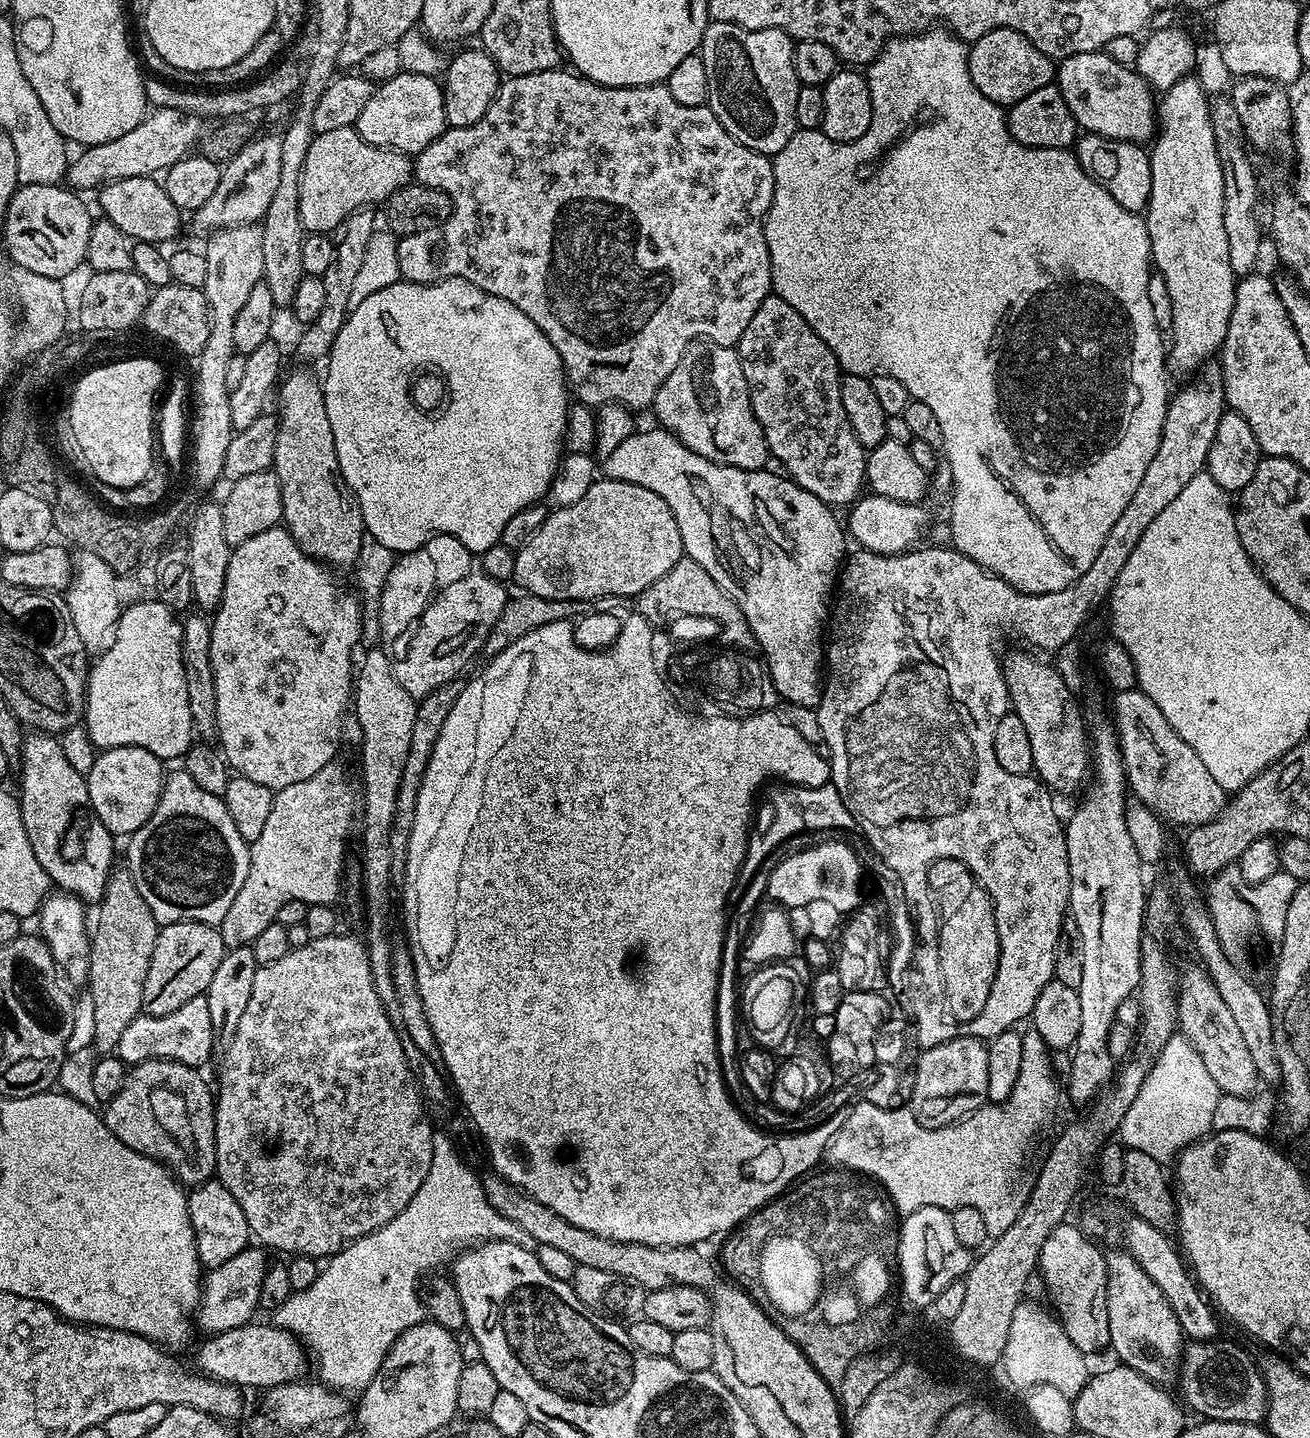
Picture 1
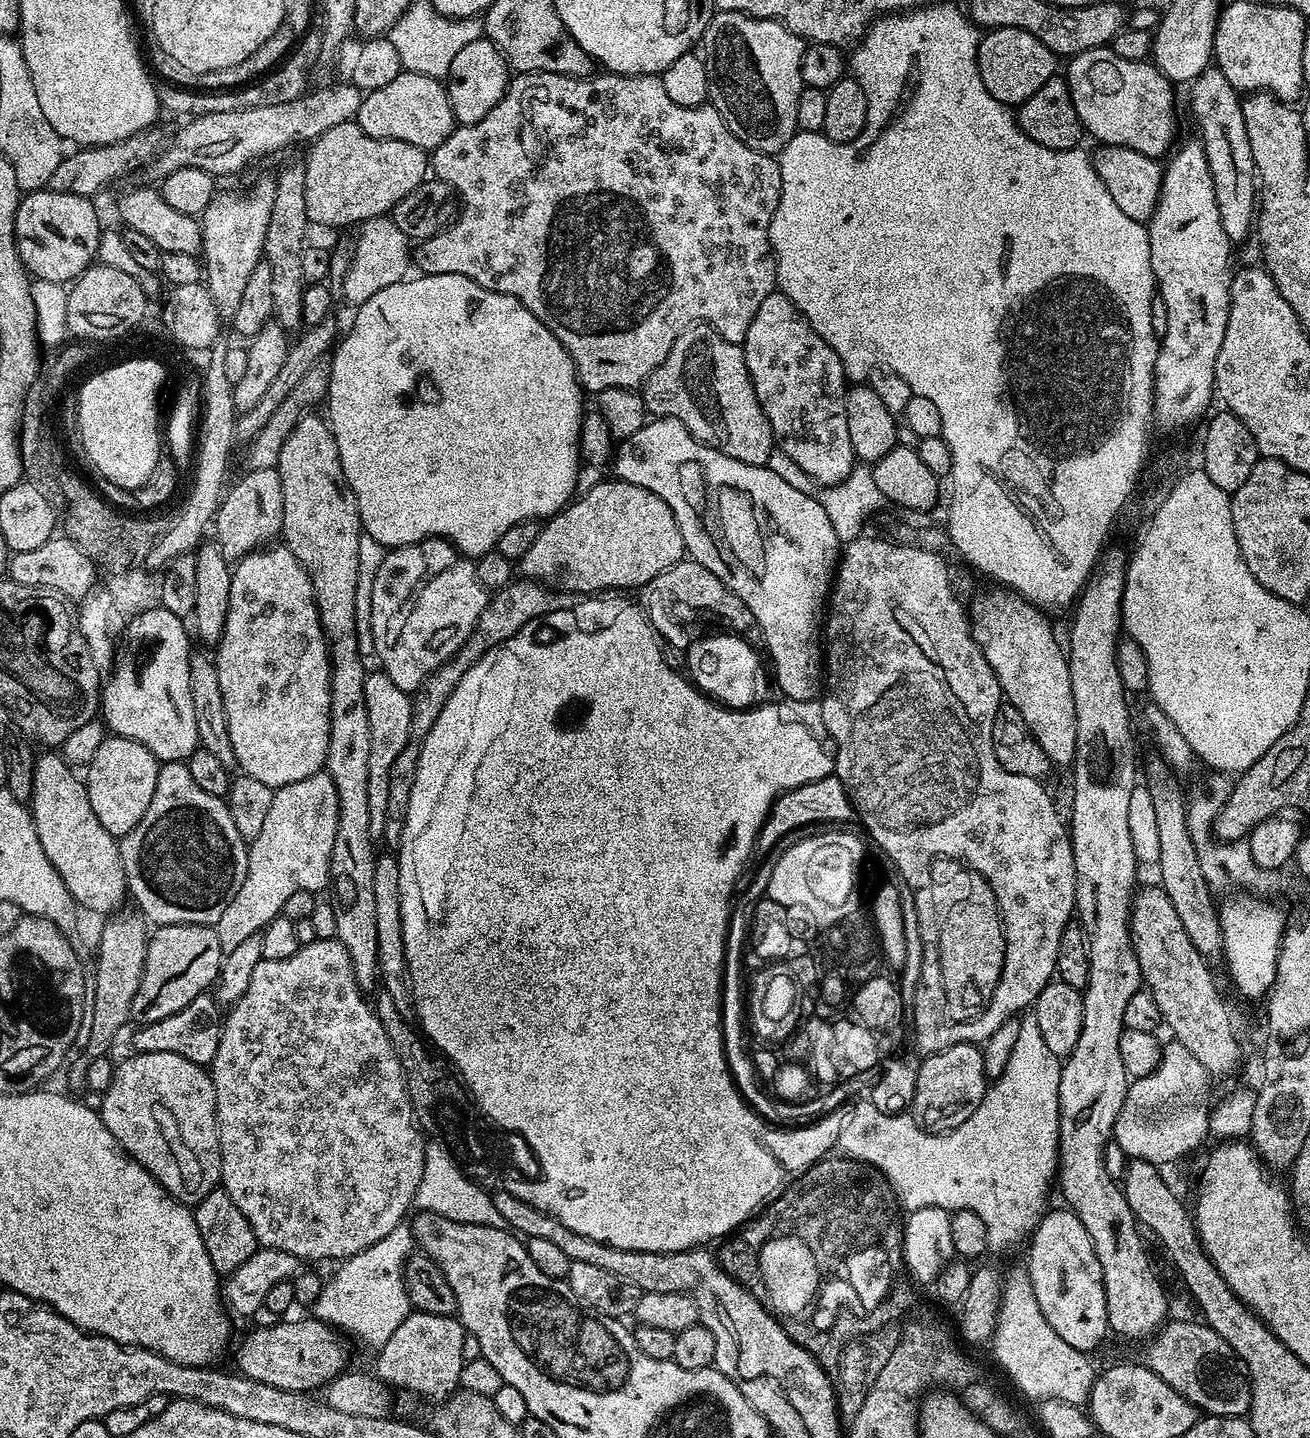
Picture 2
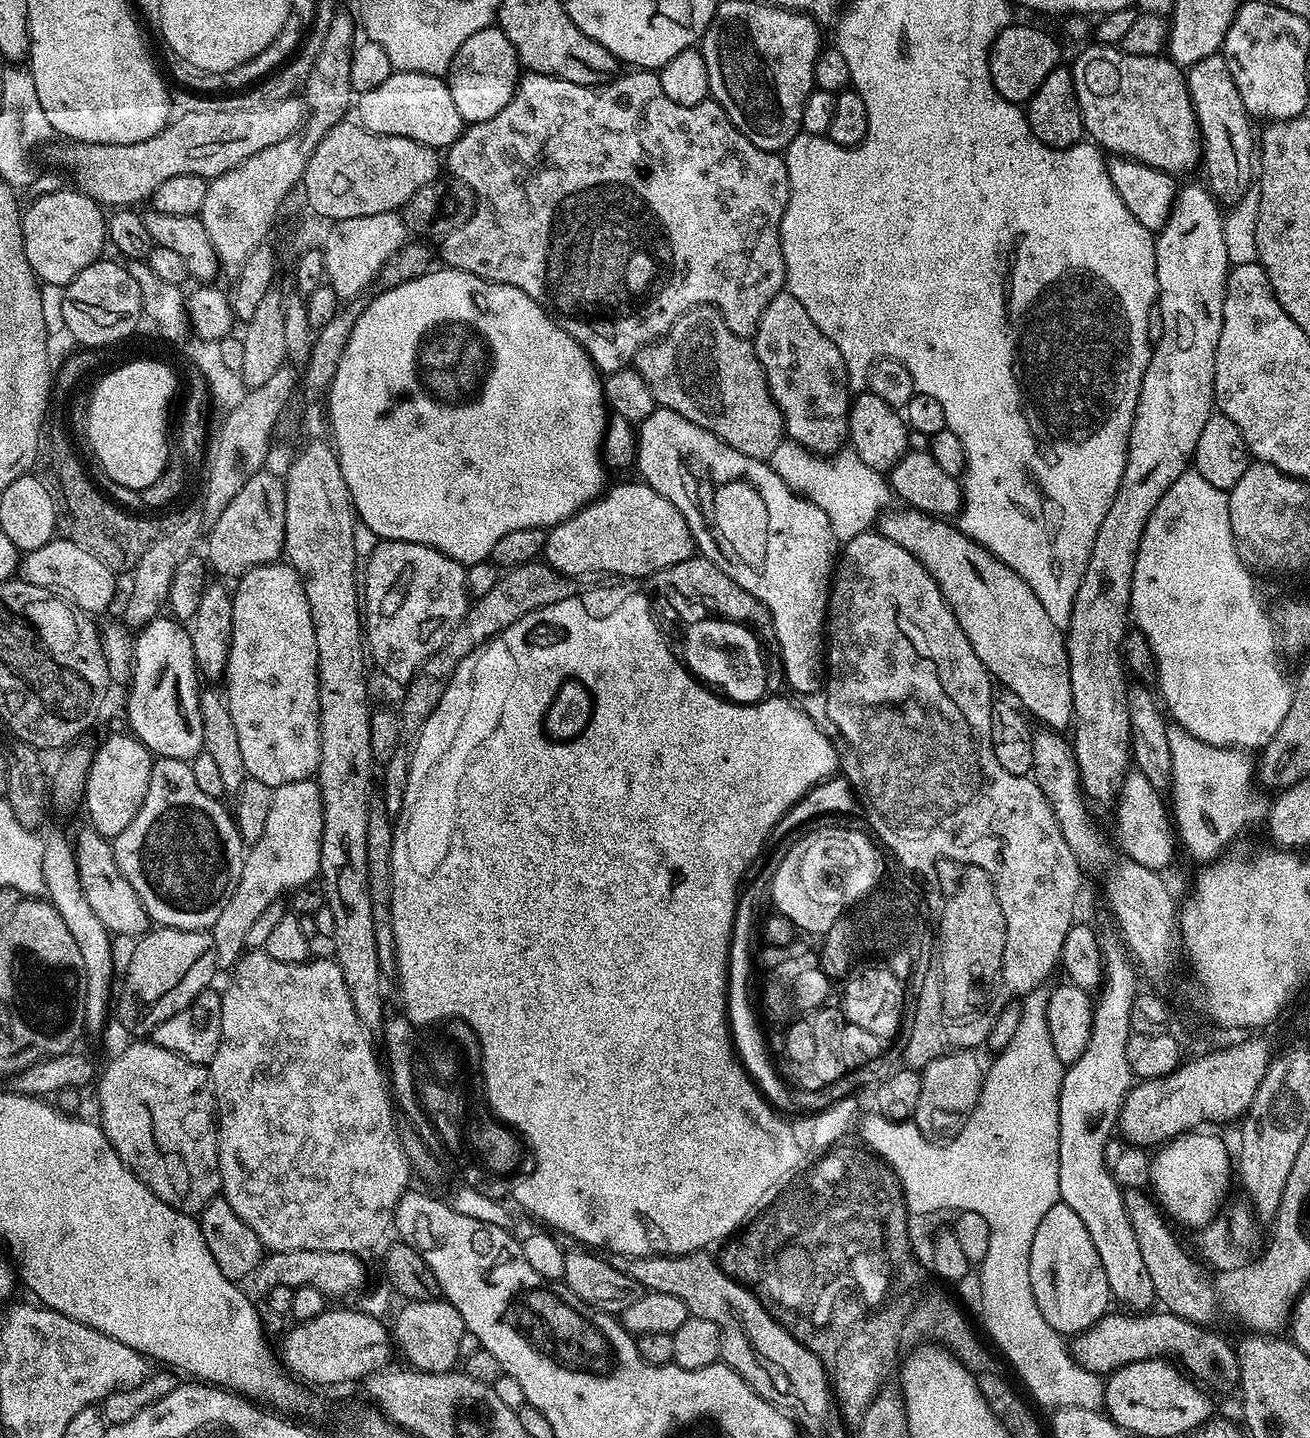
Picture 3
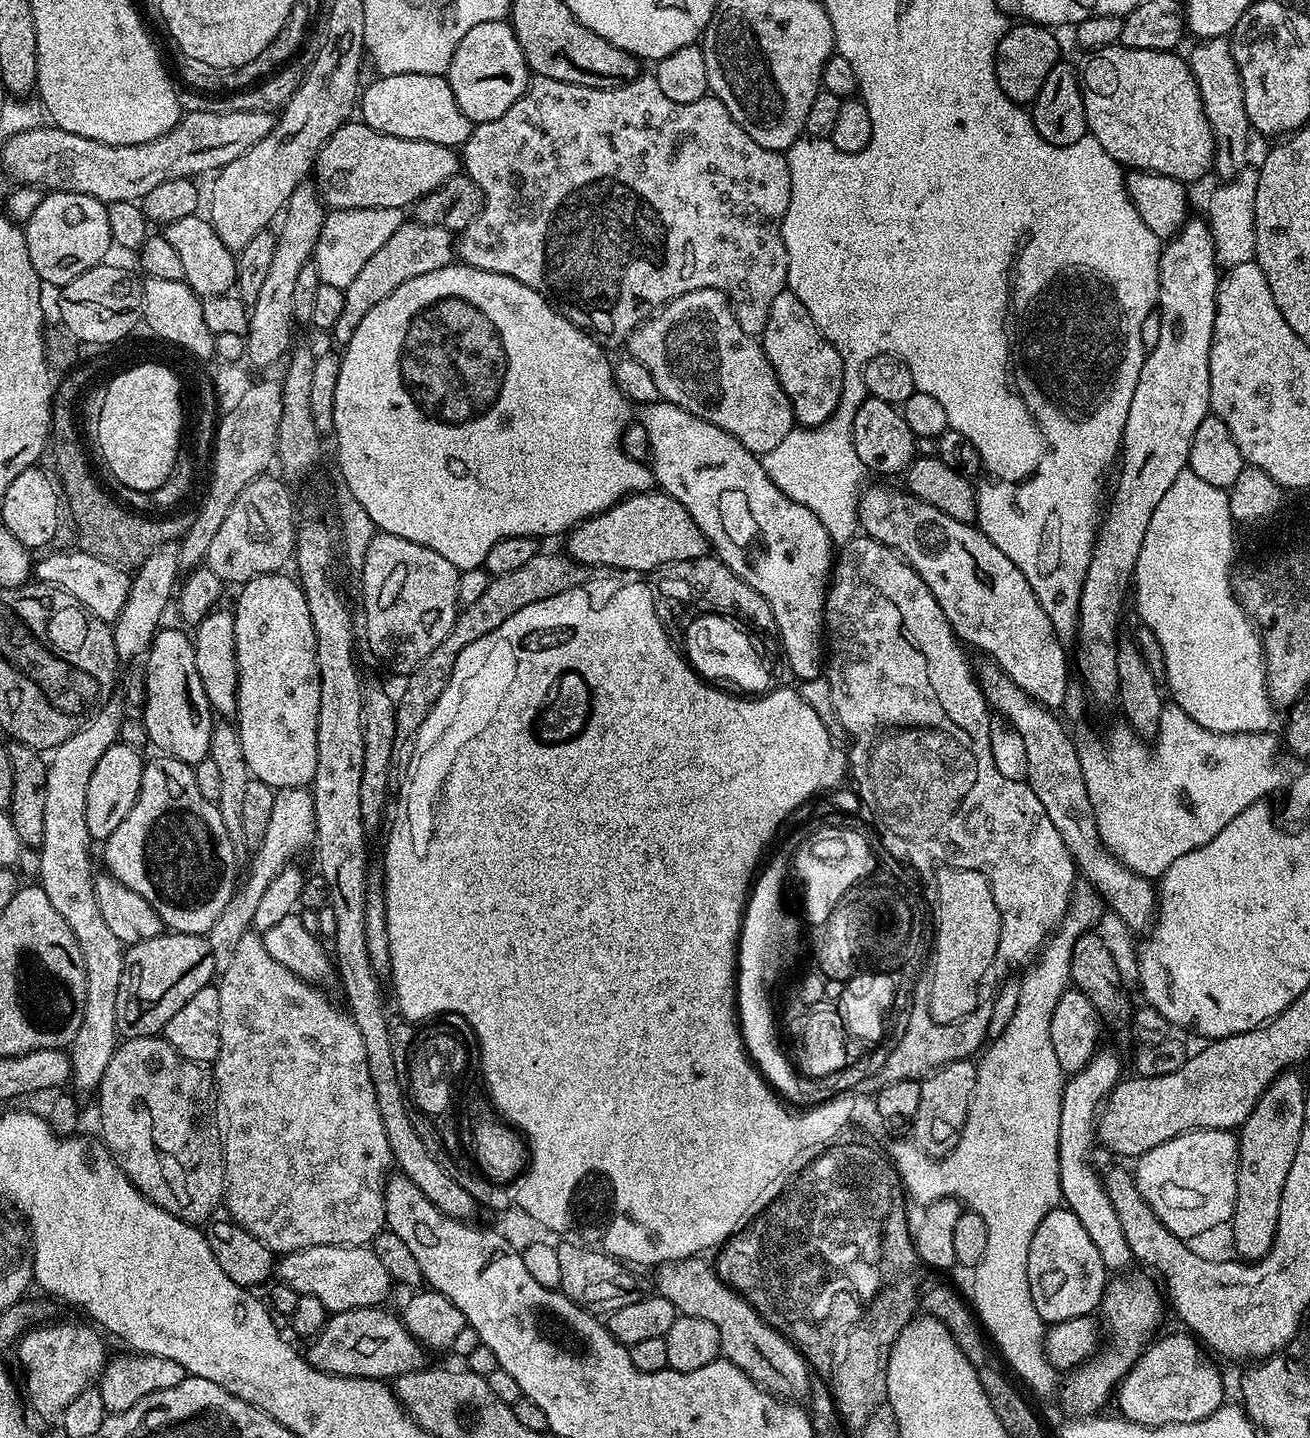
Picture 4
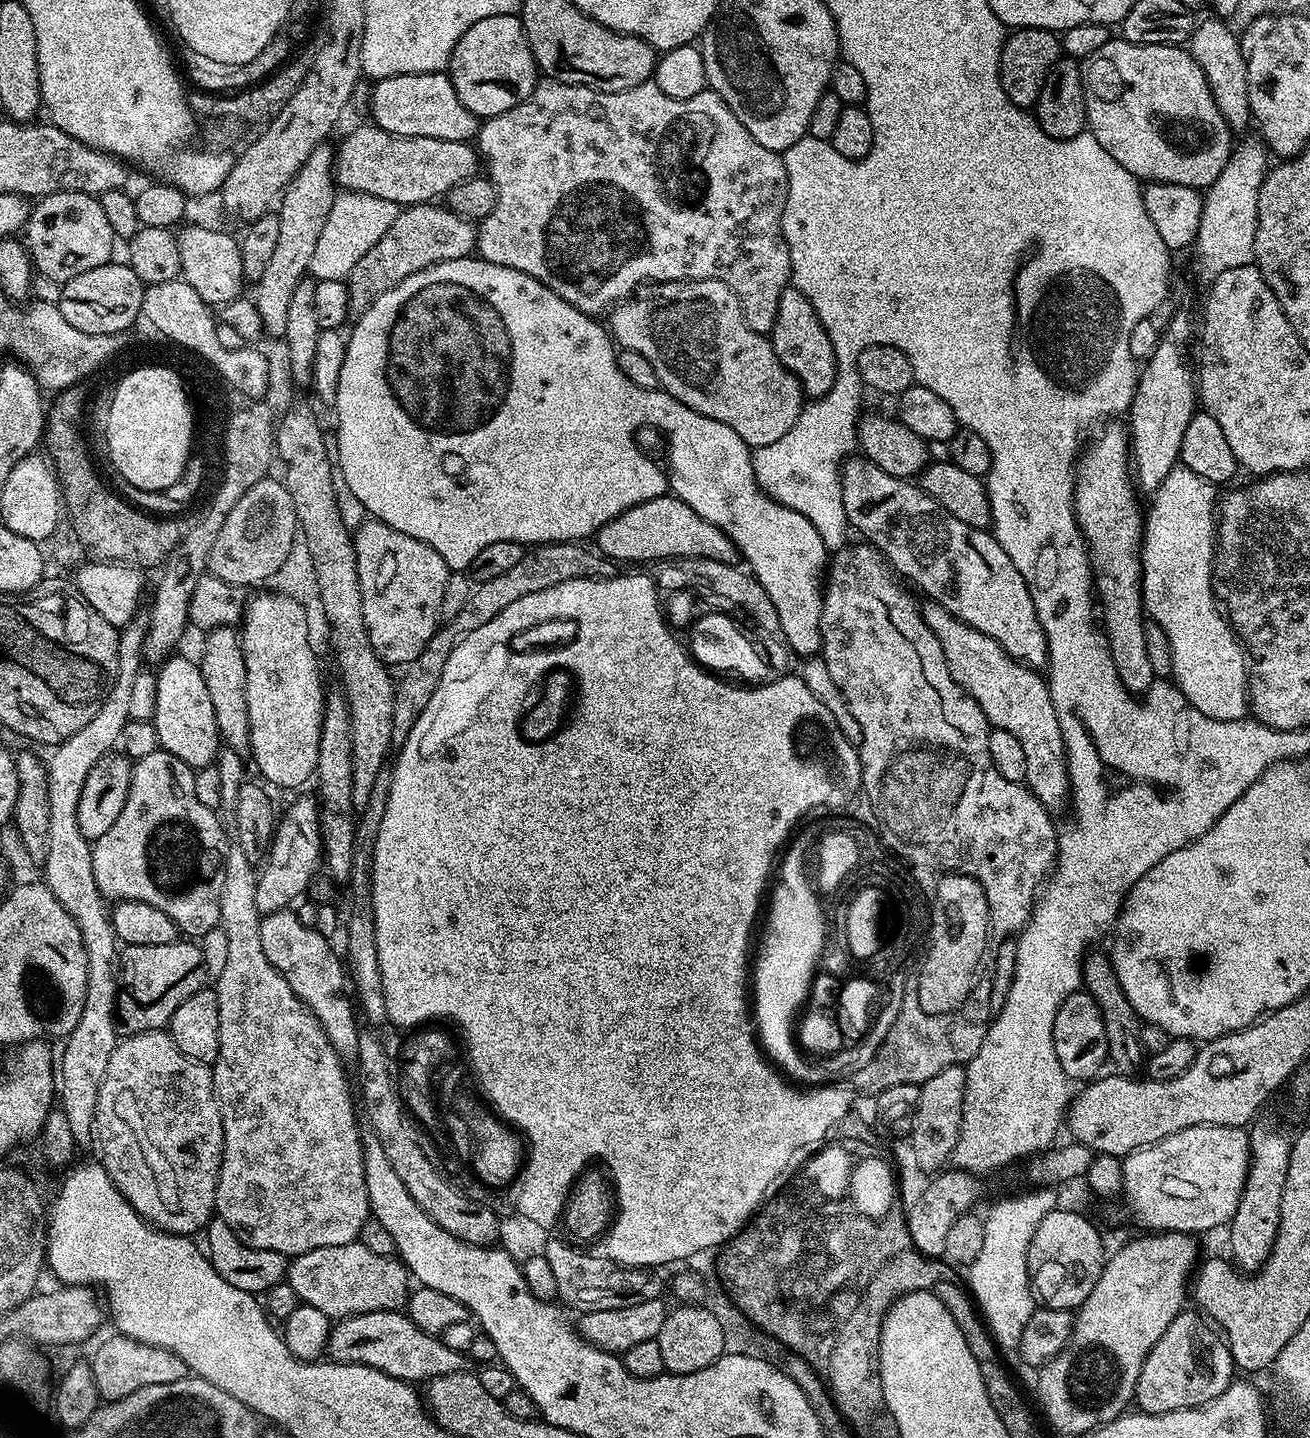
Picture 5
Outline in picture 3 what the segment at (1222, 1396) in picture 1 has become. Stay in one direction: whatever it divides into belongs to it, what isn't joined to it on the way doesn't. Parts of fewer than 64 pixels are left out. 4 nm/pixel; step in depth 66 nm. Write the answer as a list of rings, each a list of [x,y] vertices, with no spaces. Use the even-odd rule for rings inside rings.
[[[1152,1310],[1147,1314],[1124,1314],[1128,1316],[1112,1315],[1104,1315],[1101,1320],[1094,1322],[1094,1326],[1071,1337],[1072,1356],[1088,1372],[1111,1374],[1122,1366],[1139,1360],[1171,1358],[1178,1362],[1179,1367],[1195,1383],[1205,1389],[1213,1393],[1237,1391],[1240,1367],[1236,1349],[1231,1343],[1227,1344],[1218,1333],[1211,1332],[1211,1327],[1178,1318],[1172,1312],[1163,1310]]]

